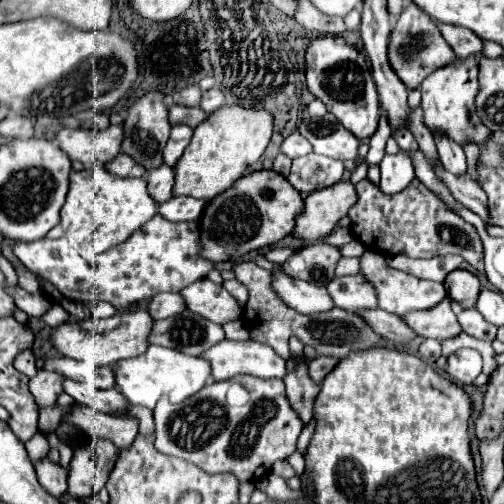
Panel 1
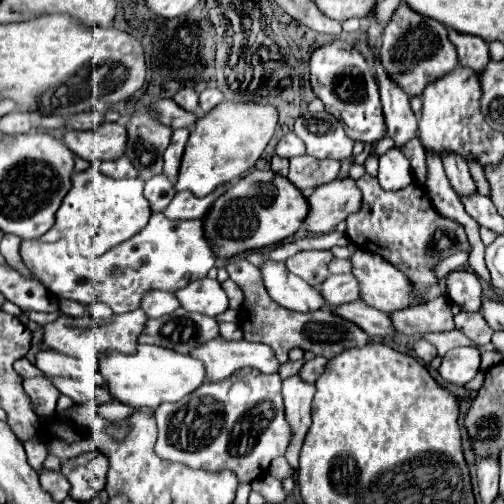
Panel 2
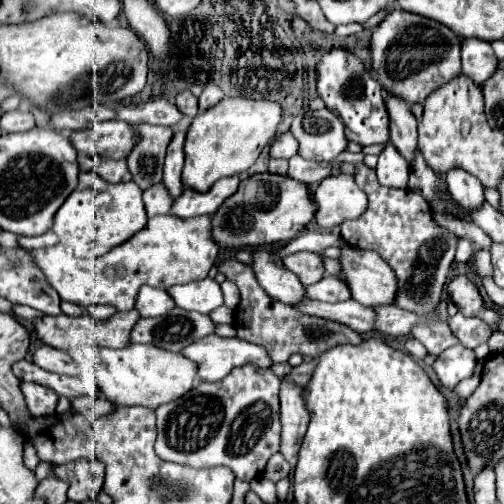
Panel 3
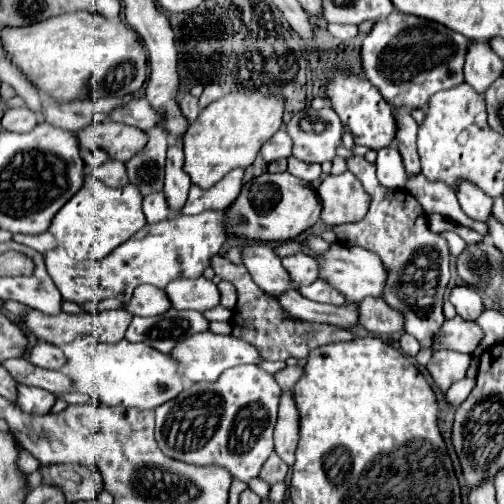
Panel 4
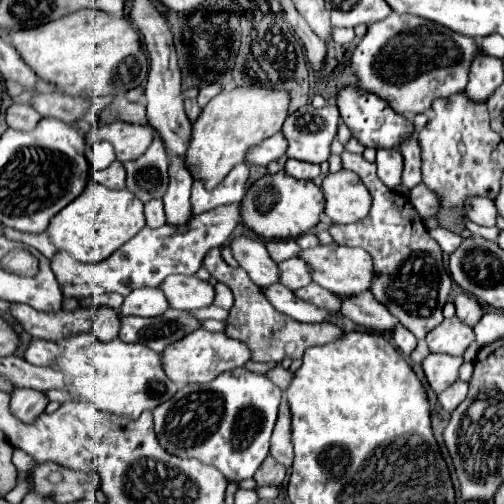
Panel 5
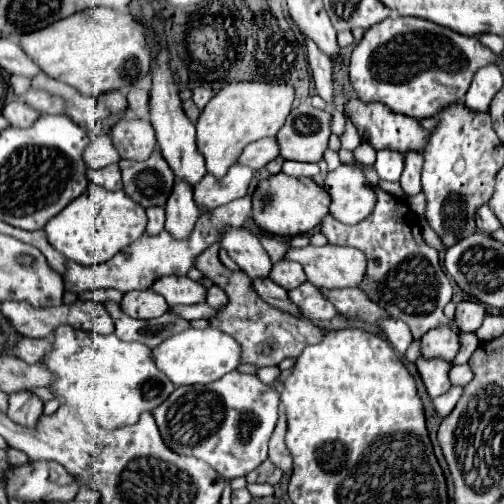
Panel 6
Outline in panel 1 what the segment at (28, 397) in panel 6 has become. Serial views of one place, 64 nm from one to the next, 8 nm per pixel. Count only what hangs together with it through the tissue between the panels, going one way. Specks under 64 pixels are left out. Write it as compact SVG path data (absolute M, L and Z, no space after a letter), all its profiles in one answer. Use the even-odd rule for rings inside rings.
M38 370L38 374L28 384L28 390L34 396L38 408L46 408L46 406L56 404L56 398L62 392L62 380L64 378L56 372Z

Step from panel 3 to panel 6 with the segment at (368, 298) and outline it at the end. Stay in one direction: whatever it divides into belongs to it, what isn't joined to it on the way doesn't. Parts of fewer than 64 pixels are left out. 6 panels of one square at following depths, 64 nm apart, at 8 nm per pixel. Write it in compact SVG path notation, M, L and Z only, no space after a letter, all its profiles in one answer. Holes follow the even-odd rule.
M326 244L288 248L284 258L302 264L308 282L324 288L354 288L366 272L366 256L360 250L346 246Z

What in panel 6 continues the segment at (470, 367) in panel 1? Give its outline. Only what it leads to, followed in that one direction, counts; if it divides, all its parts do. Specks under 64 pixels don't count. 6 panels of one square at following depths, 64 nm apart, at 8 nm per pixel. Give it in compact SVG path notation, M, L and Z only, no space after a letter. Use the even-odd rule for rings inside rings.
M418 358L416 360L416 368L420 372L420 378L422 378L430 398L436 398L436 396L440 396L440 394L450 390L450 380L448 380L450 364L446 360L440 360L440 358L430 358L430 360Z

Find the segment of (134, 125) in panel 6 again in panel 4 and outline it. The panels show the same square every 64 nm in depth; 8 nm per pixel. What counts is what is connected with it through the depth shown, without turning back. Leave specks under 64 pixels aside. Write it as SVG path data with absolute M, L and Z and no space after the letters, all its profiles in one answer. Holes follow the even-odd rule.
M100 122L88 126L84 132L78 134L78 140L82 142L84 148L90 150L106 150L110 158L116 156L120 162L128 162L144 144L148 142L148 134L140 128L126 126L120 122Z

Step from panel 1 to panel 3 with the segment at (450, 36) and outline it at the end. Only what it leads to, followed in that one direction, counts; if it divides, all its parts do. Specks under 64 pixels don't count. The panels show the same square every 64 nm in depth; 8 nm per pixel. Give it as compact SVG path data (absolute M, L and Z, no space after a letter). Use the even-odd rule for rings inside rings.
M480 38L462 40L462 72L482 86L498 68L498 58L490 46Z

